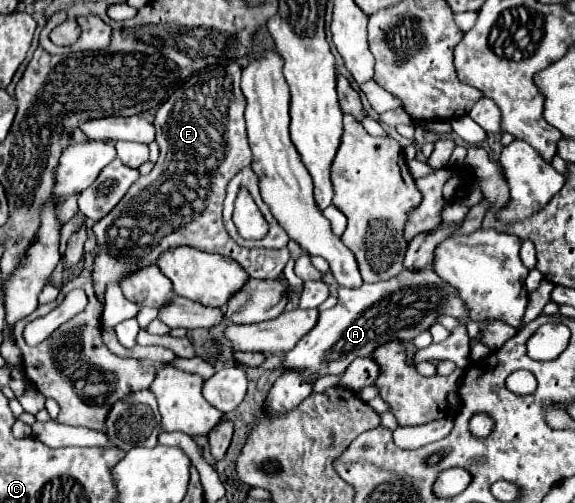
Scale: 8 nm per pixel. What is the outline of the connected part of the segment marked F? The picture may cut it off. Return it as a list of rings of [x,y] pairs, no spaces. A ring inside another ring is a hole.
[[[230,62],[224,68],[214,70],[200,70],[192,74],[174,94],[158,108],[154,116],[154,128],[156,128],[156,142],[160,146],[160,158],[154,164],[152,172],[146,176],[140,176],[132,188],[126,192],[124,200],[108,212],[108,216],[94,222],[92,230],[96,234],[96,242],[100,248],[100,254],[96,254],[94,260],[94,288],[96,296],[100,300],[100,306],[104,306],[104,292],[110,282],[118,284],[124,280],[124,276],[130,276],[132,272],[138,272],[140,268],[146,268],[146,264],[156,264],[158,256],[164,254],[164,250],[176,248],[176,246],[198,246],[204,252],[210,254],[222,254],[238,264],[252,276],[252,278],[272,278],[276,280],[280,272],[284,270],[286,262],[290,260],[288,248],[282,250],[264,250],[264,248],[242,248],[238,246],[226,232],[222,224],[222,202],[226,194],[226,184],[230,178],[240,172],[244,166],[252,162],[252,152],[246,138],[246,124],[244,124],[244,94],[240,90],[240,66],[236,62]]]

